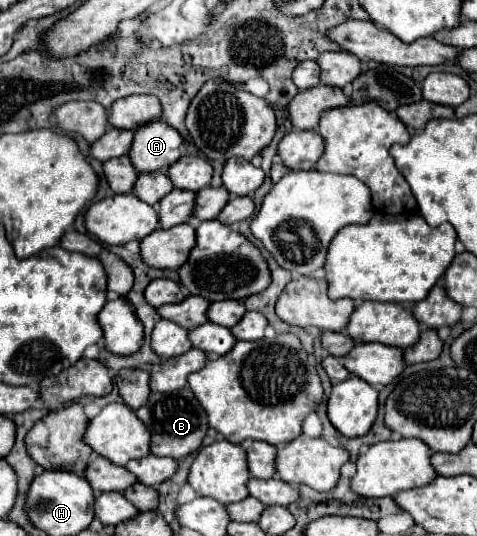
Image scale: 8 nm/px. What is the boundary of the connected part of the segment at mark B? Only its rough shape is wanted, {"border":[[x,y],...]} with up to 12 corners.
{"border":[[187,385],[151,393],[135,415],[151,453],[195,453],[209,429]]}

